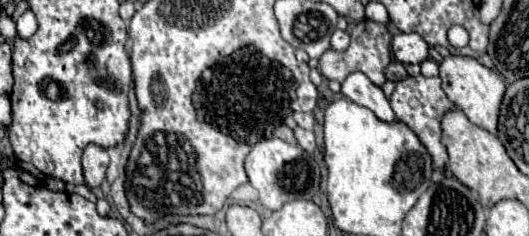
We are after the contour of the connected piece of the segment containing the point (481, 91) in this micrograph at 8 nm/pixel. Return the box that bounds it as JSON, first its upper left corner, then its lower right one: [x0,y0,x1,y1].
[439,56,505,134]

